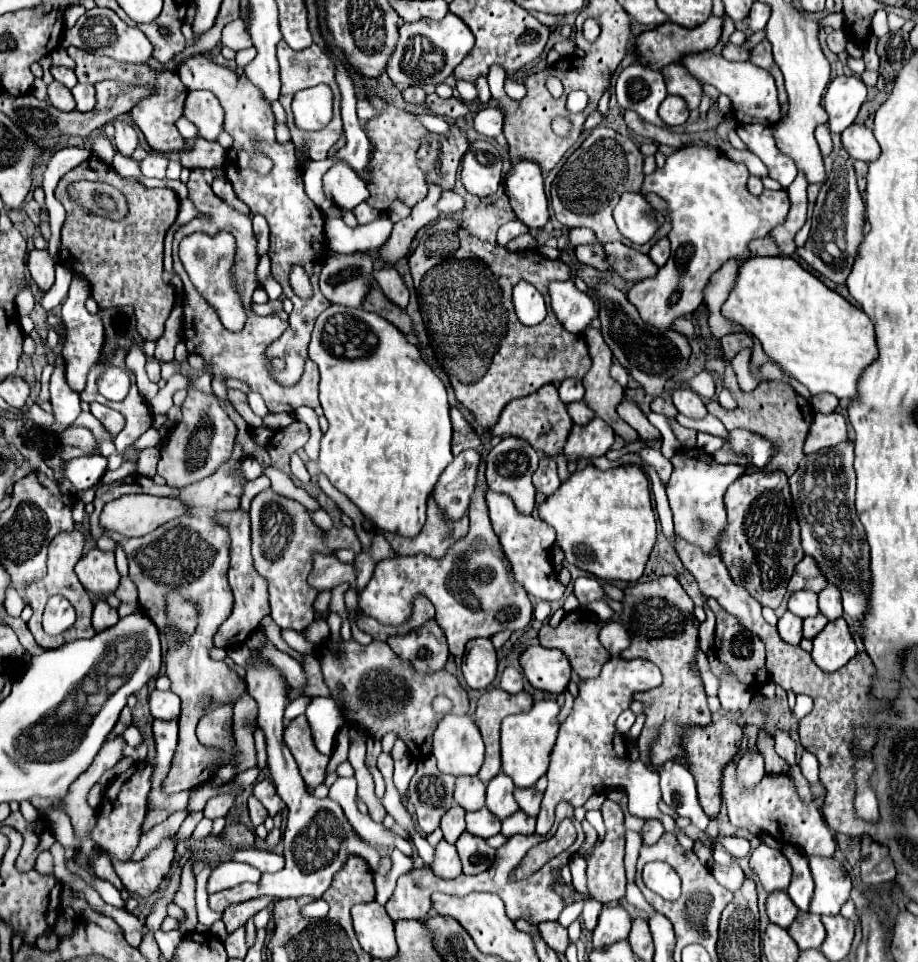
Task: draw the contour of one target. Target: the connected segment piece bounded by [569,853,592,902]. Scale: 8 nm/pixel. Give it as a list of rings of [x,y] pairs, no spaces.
[[[578,853],[569,862],[572,884],[575,890],[582,895],[583,902],[592,898],[586,887],[586,866],[586,856],[580,856]]]

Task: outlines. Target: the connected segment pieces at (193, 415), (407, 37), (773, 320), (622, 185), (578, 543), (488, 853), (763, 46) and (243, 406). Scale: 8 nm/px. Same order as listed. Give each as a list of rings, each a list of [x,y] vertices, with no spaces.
[[[190,388],[182,404],[182,414],[184,418],[180,420],[178,428],[168,436],[166,450],[160,456],[162,460],[158,462],[162,478],[166,478],[168,486],[176,488],[184,488],[214,474],[220,468],[220,464],[232,456],[234,438],[236,438],[234,422],[228,418],[228,414],[220,408],[216,398],[212,396],[200,394],[194,388]]]
[[[448,12],[438,22],[430,18],[422,18],[418,22],[404,22],[398,28],[398,44],[388,60],[386,74],[394,84],[406,86],[440,84],[454,72],[454,68],[472,50],[472,46],[474,46],[472,30],[452,12]]]
[[[752,256],[748,258],[746,262],[740,264],[738,268],[738,276],[736,276],[736,282],[734,282],[734,290],[730,292],[728,300],[722,304],[722,316],[724,318],[730,318],[734,322],[738,322],[740,326],[744,326],[748,332],[752,332],[760,342],[762,342],[762,350],[766,352],[766,356],[776,362],[788,376],[796,378],[798,382],[802,382],[810,394],[822,394],[822,392],[830,392],[834,394],[836,398],[846,398],[846,400],[854,400],[856,398],[856,382],[862,374],[862,370],[866,366],[870,366],[870,362],[874,362],[874,358],[878,358],[878,348],[876,348],[876,342],[874,342],[874,326],[868,318],[864,318],[864,314],[860,314],[860,308],[852,306],[848,300],[844,300],[840,294],[836,294],[834,290],[826,288],[816,276],[812,276],[808,270],[804,270],[794,258],[790,256],[774,256],[774,258],[760,258],[760,256]]]
[[[596,126],[580,148],[566,160],[550,190],[556,220],[566,228],[586,226],[594,230],[602,244],[618,240],[628,246],[628,240],[622,238],[616,228],[612,210],[618,204],[620,194],[638,192],[642,188],[642,164],[644,156],[630,138],[614,132],[612,128]]]
[[[588,464],[584,470],[574,472],[550,498],[538,504],[540,518],[554,526],[556,540],[560,542],[566,560],[584,572],[590,572],[602,580],[626,580],[636,582],[650,558],[656,542],[656,518],[650,502],[650,482],[640,466],[626,464],[610,470],[600,470]]]
[[[464,832],[458,838],[456,850],[460,854],[464,874],[480,874],[486,868],[490,868],[490,864],[494,862],[494,852],[496,852],[482,838],[478,838],[470,832]]]
[[[762,40],[758,46],[754,46],[754,50],[750,52],[750,62],[768,70],[774,80],[776,80],[776,86],[778,86],[778,96],[780,96],[780,106],[786,108],[786,90],[784,90],[784,78],[782,78],[782,72],[780,68],[776,66],[776,62],[772,60],[772,48],[770,48],[770,42],[768,40]]]
[[[228,390],[228,400],[230,400],[230,404],[234,404],[234,408],[240,412],[240,416],[242,416],[250,426],[254,426],[254,428],[262,426],[262,418],[258,418],[258,416],[250,410],[248,400],[246,400],[246,396],[244,396],[240,390]]]

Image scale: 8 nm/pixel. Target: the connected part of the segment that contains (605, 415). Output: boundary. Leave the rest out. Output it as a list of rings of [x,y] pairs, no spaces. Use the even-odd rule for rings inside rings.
[[[586,328],[582,330],[582,336],[592,358],[592,368],[582,378],[586,390],[584,402],[594,410],[596,416],[610,424],[618,436],[622,436],[624,440],[638,440],[638,434],[614,412],[614,380],[610,376],[612,350],[606,346],[600,330]]]

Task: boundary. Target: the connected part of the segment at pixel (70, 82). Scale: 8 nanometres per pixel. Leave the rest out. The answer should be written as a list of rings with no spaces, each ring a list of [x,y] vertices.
[[[58,66],[58,68],[52,68],[50,72],[52,72],[54,80],[62,82],[66,88],[74,88],[74,86],[76,86],[76,82],[78,82],[78,80],[76,80],[74,70],[70,70],[70,68],[62,68],[62,66]]]

